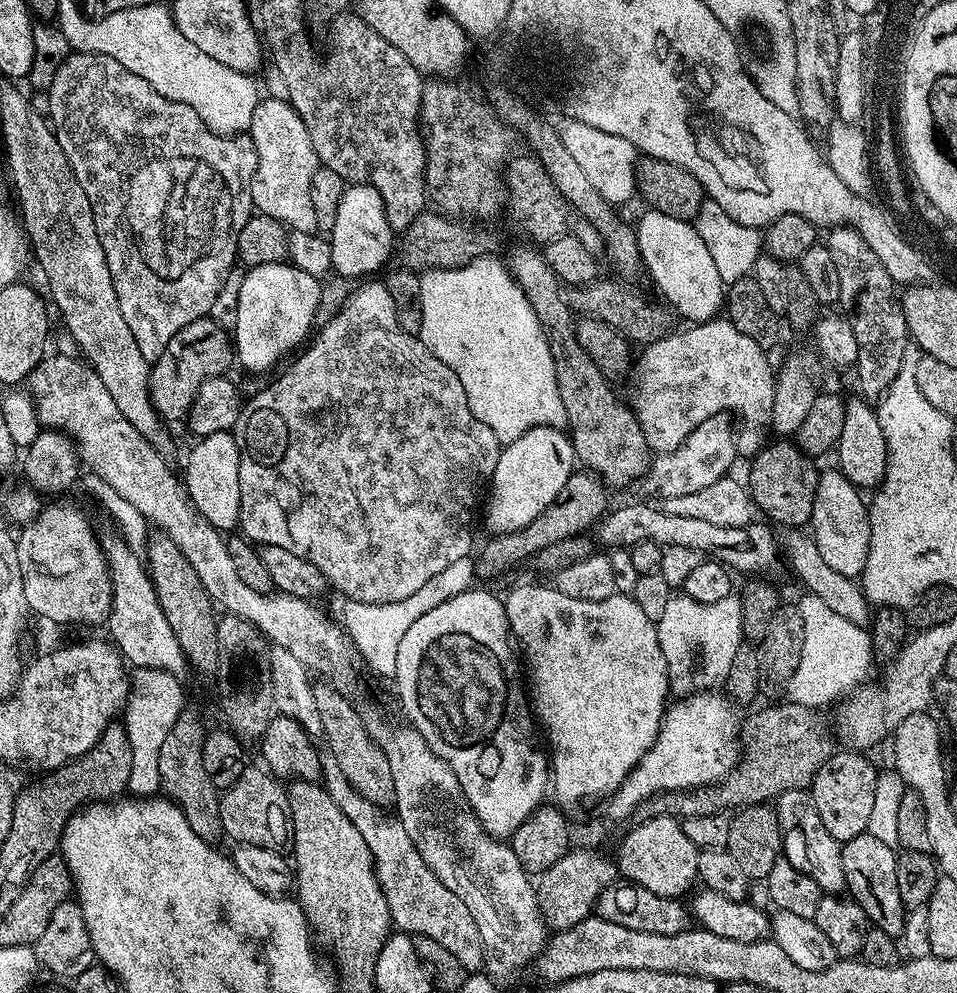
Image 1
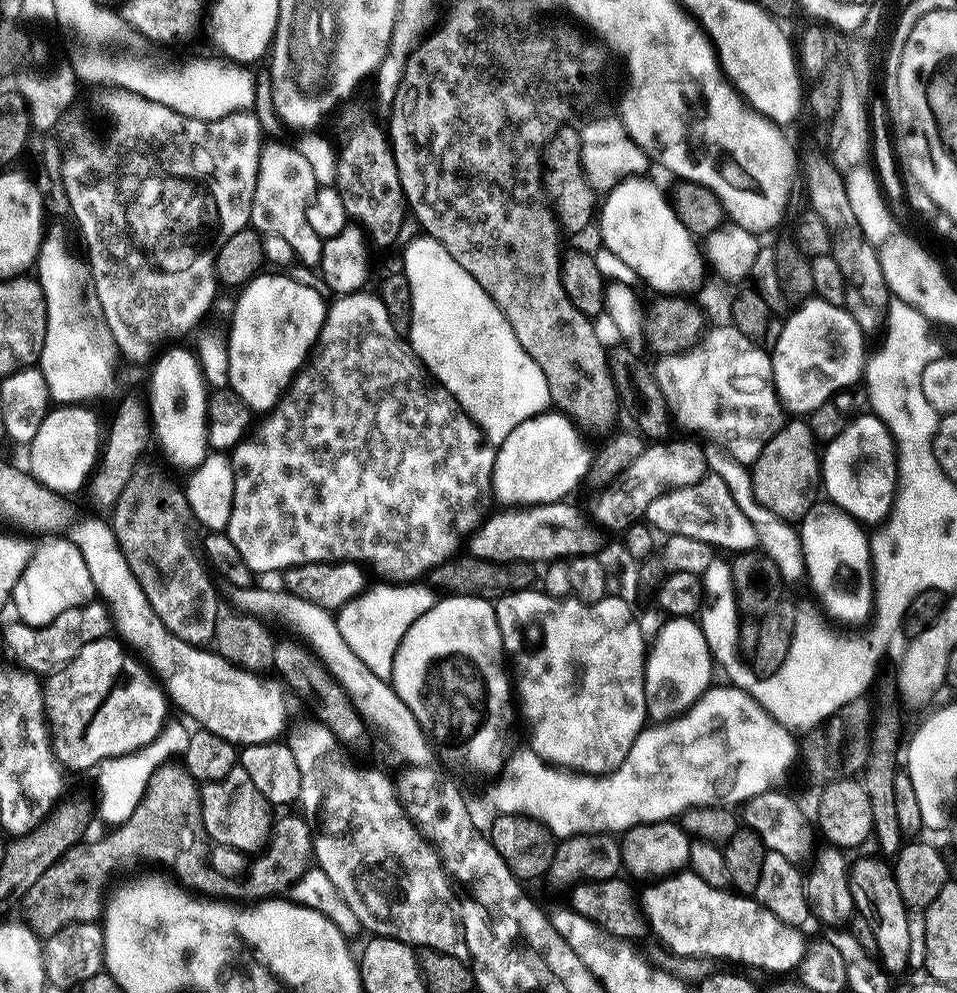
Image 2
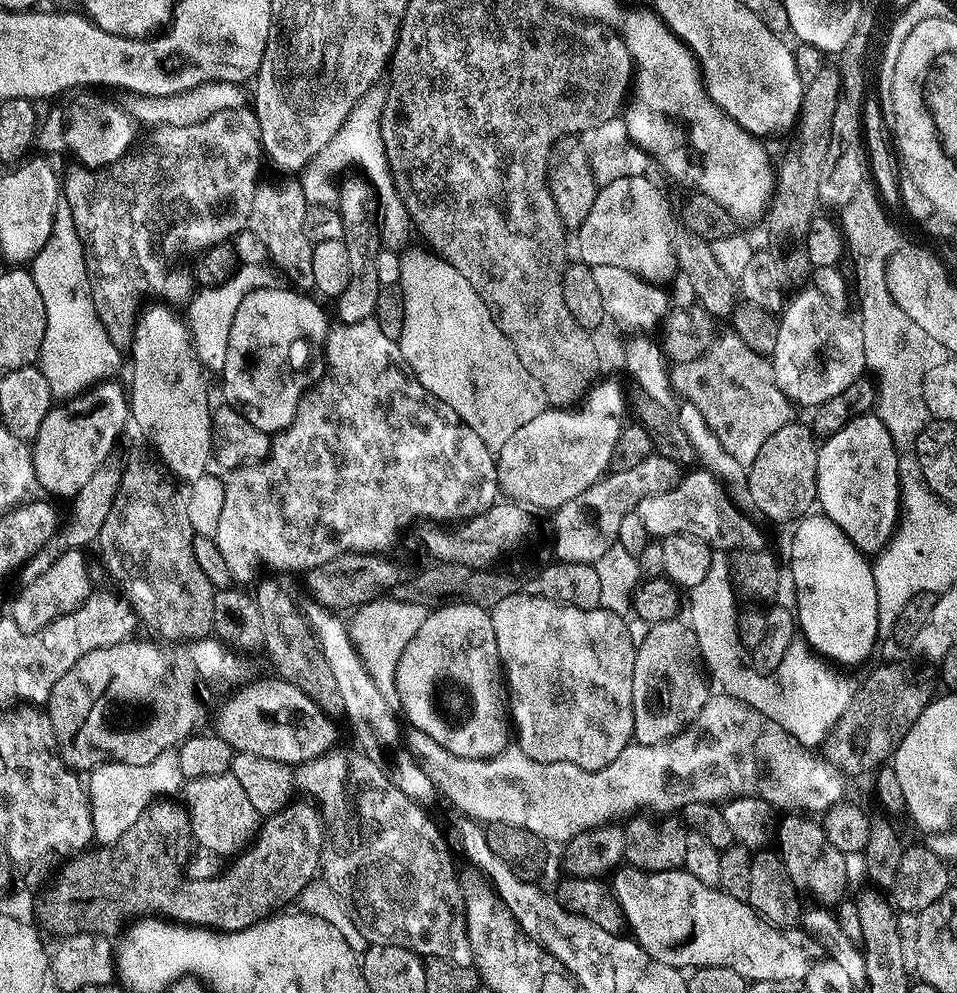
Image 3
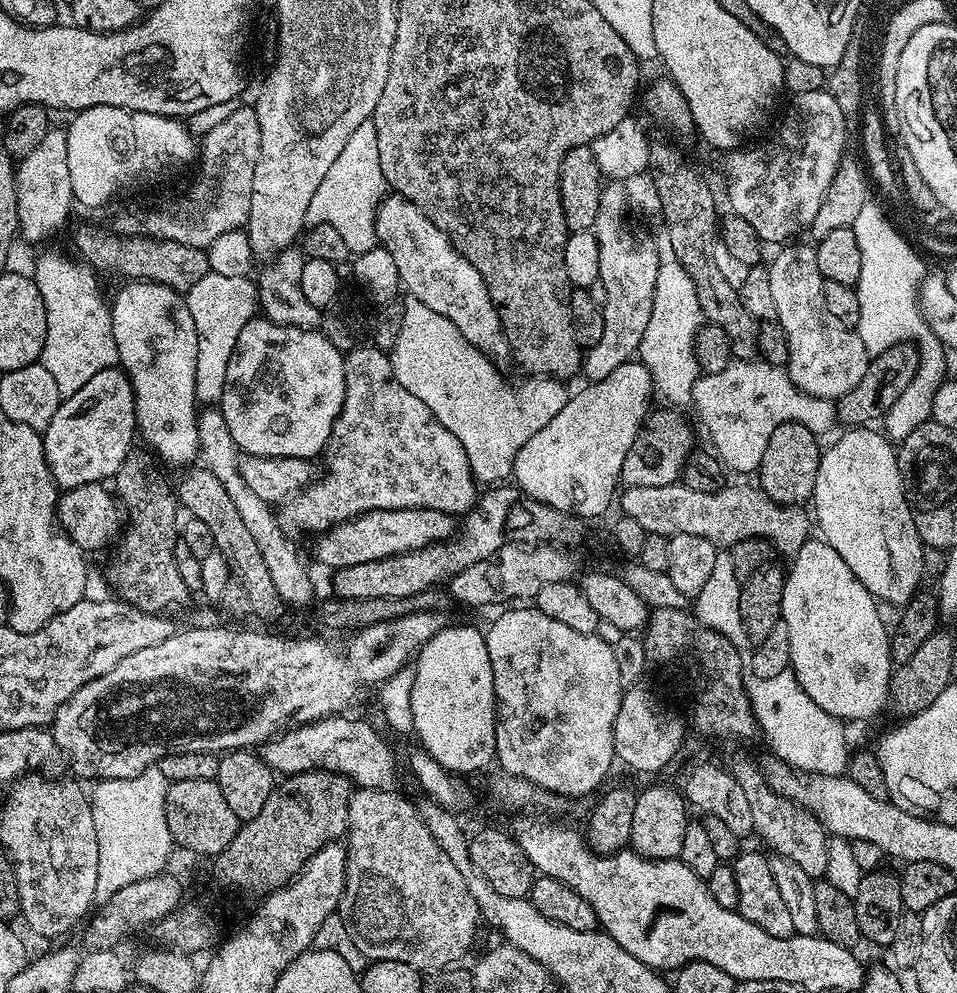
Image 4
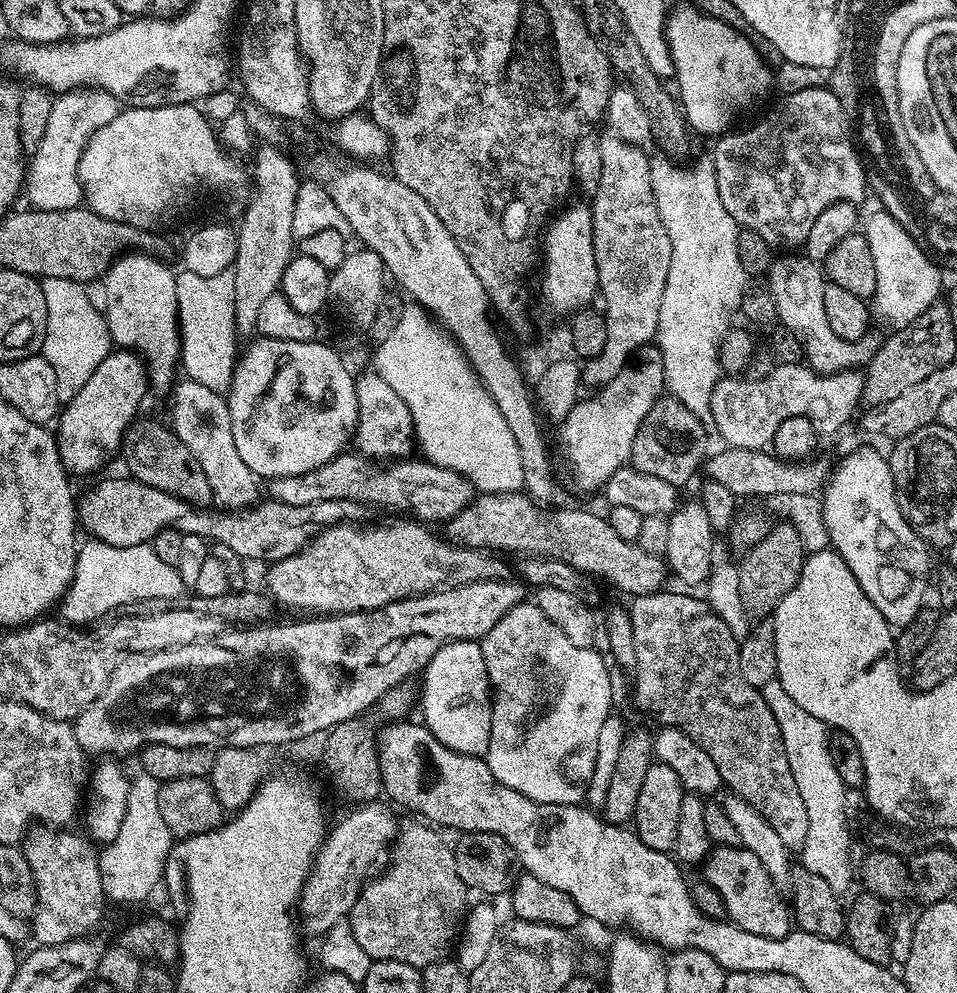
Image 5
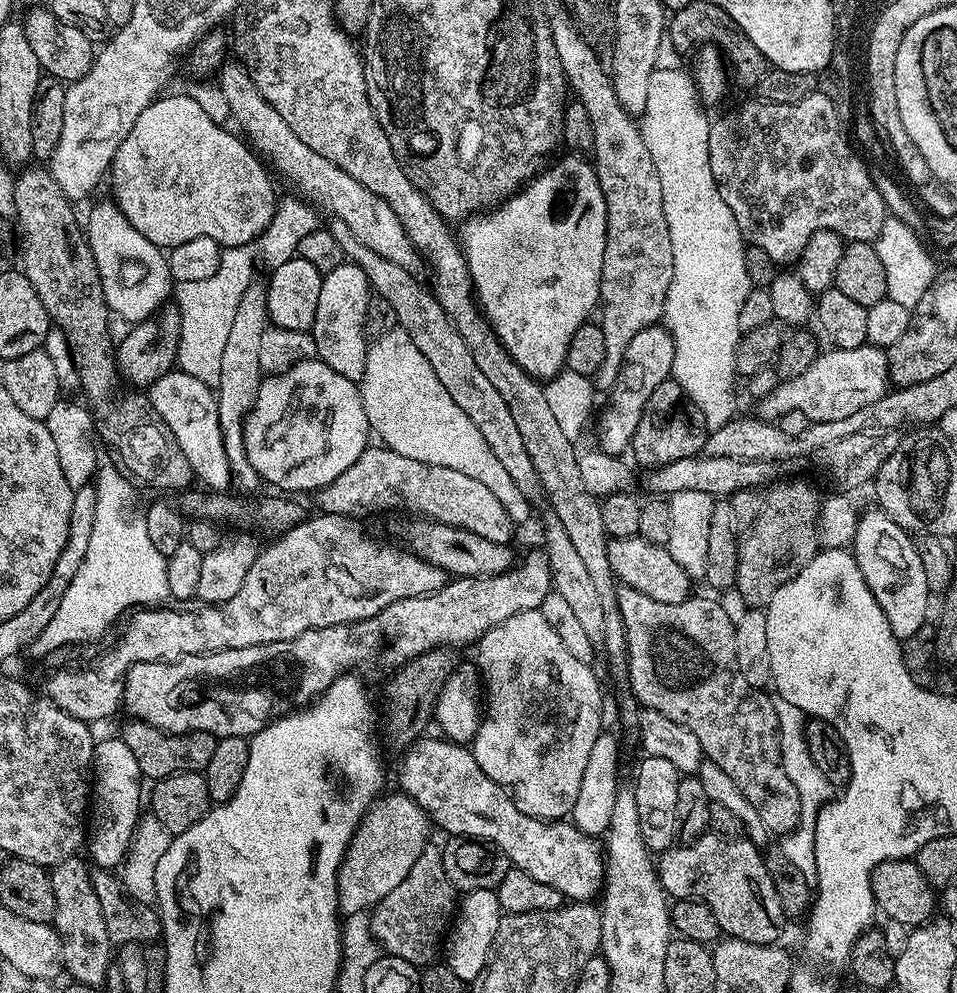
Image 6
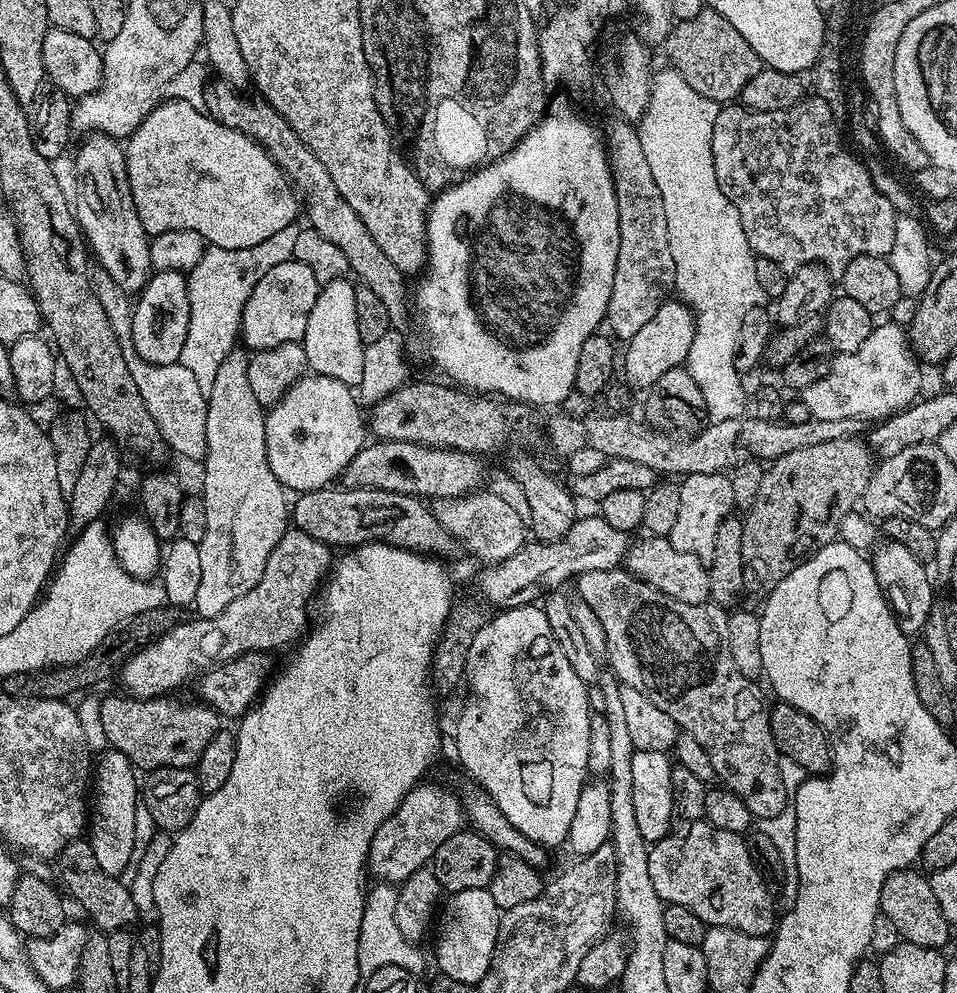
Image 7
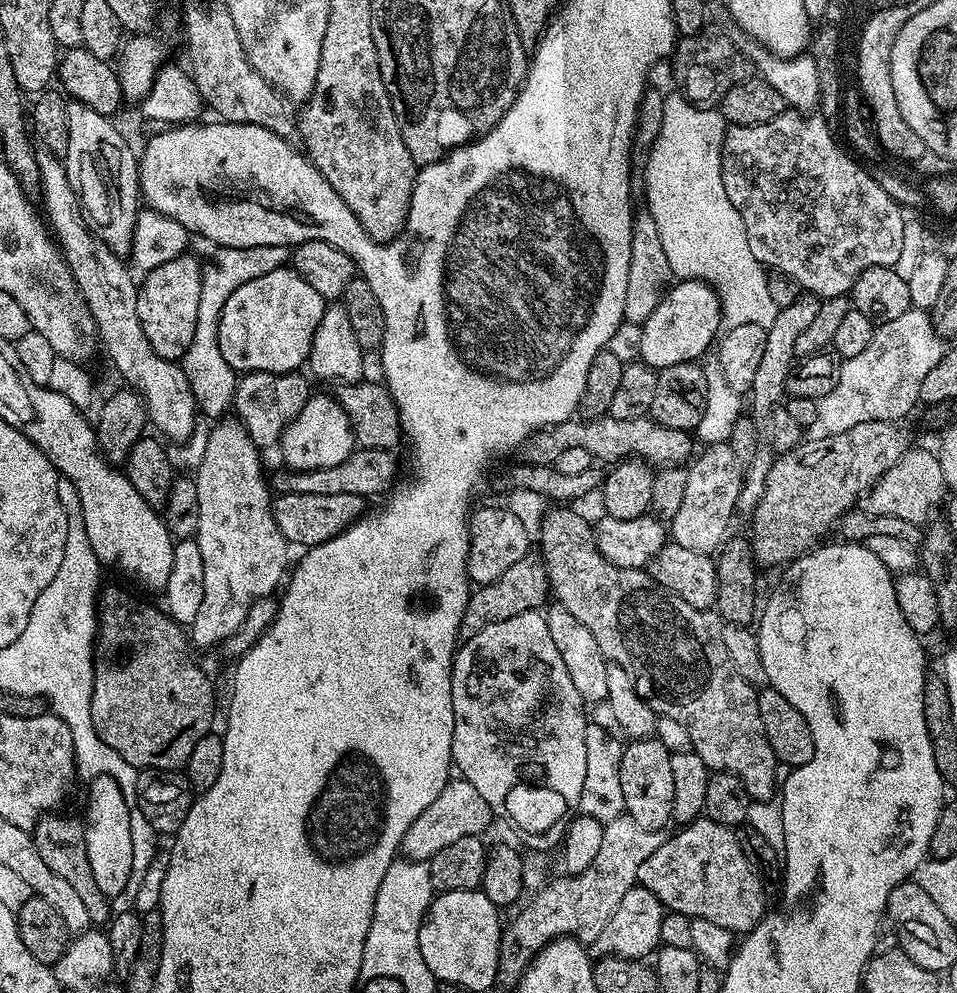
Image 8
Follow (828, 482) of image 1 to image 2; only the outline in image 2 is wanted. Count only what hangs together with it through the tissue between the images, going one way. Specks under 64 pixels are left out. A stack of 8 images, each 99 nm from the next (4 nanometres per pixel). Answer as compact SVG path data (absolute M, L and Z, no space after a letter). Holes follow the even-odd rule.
M817 502L798 524L805 565L810 574L812 572L818 578L825 576L828 580L834 579L835 576L852 576L852 592L836 592L833 595L828 595L826 598L829 603L827 611L829 613L832 611L840 620L860 620L864 615L865 619L872 608L872 597L874 594L872 583L872 549L869 537L866 535L866 532L864 536L862 529L864 528L860 521L831 502Z

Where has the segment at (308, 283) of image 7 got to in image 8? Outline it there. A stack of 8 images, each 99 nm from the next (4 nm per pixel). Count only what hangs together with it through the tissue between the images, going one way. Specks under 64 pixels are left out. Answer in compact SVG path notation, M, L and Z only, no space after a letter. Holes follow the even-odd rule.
M285 266L238 286L218 322L218 350L236 373L294 372L309 363L311 343L326 309L326 301L295 268Z

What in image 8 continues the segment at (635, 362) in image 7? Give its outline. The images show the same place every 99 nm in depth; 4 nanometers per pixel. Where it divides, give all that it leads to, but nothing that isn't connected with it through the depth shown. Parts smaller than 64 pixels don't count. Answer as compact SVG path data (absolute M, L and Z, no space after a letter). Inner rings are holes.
M681 280L673 283L658 302L654 314L650 314L650 318L639 325L639 359L657 370L676 363L699 361L699 356L708 347L708 351L713 347L721 328L720 300L711 284L702 280Z

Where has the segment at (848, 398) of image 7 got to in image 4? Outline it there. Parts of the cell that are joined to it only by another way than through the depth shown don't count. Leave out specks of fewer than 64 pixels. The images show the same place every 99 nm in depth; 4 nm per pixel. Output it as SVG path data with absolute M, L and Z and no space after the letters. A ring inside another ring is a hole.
M759 358L750 361L733 359L732 363L722 370L701 375L692 391L692 404L700 415L709 438L712 439L713 446L711 447L719 463L725 464L732 472L755 473L762 462L762 454L766 454L770 434L774 434L774 430L778 430L778 426L786 422L798 422L806 426L806 430L813 432L817 438L824 438L824 435L838 424L836 406L831 399L812 397L804 393L794 384L783 367L765 364Z

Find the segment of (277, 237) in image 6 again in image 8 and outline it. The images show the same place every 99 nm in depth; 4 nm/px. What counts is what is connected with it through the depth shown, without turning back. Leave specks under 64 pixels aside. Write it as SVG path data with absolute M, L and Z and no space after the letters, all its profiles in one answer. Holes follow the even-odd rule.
M250 246L249 248L221 248L202 264L202 298L198 298L198 326L194 326L194 339L186 350L182 367L190 382L190 390L196 399L197 409L212 419L219 421L232 408L232 399L236 393L238 373L222 358L222 350L218 350L218 322L222 318L222 306L226 306L226 298L238 290L238 286L246 286L254 278L262 278L262 274L270 274L270 270L285 267L290 260L288 248L282 246Z

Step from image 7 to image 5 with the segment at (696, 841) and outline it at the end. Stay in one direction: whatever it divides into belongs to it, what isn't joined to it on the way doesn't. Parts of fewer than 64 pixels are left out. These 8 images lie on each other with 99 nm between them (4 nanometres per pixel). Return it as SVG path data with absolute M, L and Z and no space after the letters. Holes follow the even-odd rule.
M713 847L702 865L702 871L703 883L714 886L714 890L722 894L726 917L731 923L750 934L762 934L762 938L786 938L793 931L794 921L789 901L780 897L783 896L781 889L776 888L762 862L758 862L750 850L742 847Z

